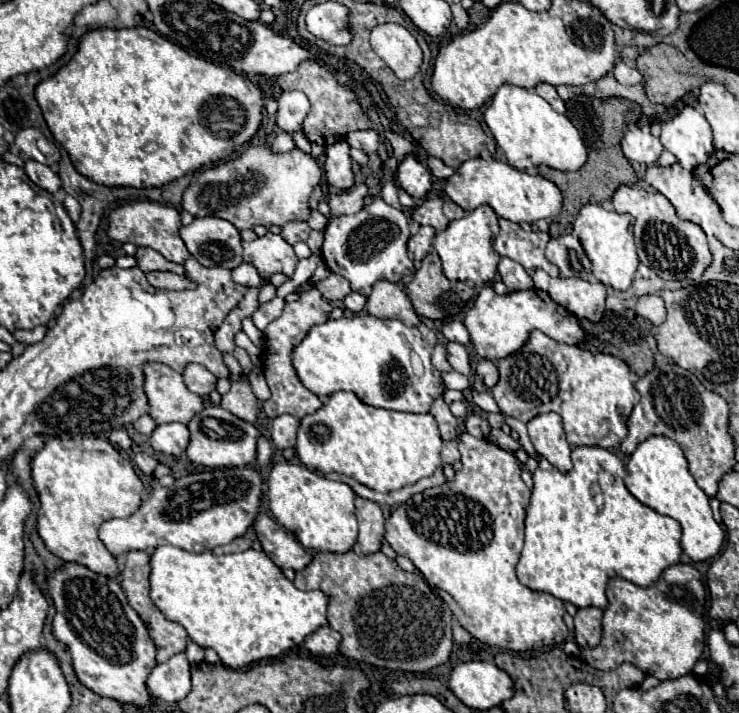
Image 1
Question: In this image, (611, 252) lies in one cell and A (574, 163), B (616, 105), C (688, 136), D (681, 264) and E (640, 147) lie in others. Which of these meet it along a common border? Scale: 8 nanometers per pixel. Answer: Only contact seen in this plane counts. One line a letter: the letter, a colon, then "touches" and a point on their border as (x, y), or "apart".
A: apart
B: touches (589, 203)
C: apart
D: touches (632, 232)
E: apart

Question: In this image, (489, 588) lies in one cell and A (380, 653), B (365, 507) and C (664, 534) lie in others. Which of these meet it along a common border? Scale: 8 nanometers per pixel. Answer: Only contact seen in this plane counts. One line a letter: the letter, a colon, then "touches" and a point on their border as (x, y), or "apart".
A: touches (428, 583)
B: touches (384, 529)
C: touches (519, 558)

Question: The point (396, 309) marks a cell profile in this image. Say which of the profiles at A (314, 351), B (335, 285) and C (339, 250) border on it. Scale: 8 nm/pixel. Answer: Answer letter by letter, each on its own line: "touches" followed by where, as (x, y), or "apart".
A: touches (391, 318)
B: apart
C: touches (383, 279)

